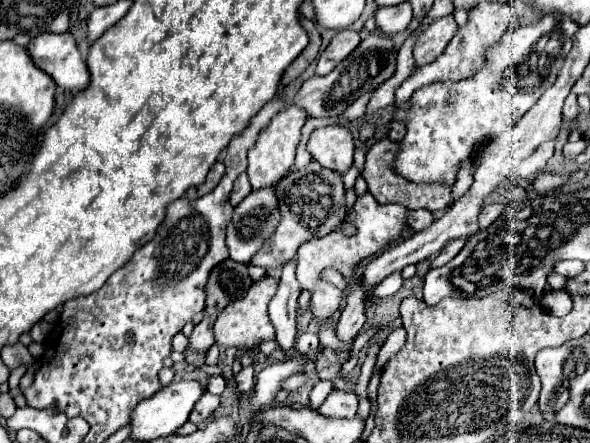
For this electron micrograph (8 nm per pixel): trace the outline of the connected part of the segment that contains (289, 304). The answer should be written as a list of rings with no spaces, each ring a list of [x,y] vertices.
[[[296,262],[284,264],[278,292],[268,308],[270,322],[276,330],[276,342],[282,352],[290,352],[296,342],[296,302],[300,292],[300,284],[296,280]]]

